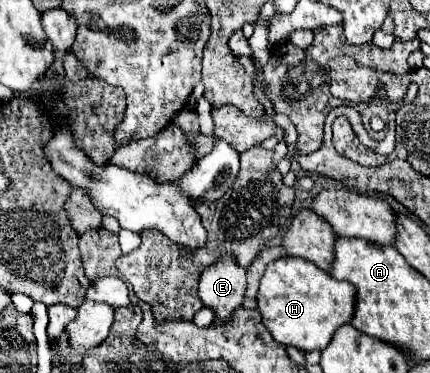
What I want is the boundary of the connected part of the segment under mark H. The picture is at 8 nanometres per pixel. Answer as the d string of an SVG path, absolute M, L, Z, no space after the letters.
M287 256L267 266L261 278L257 302L263 324L279 344L311 352L327 348L333 332L353 320L355 286L335 280L329 272L309 260Z

